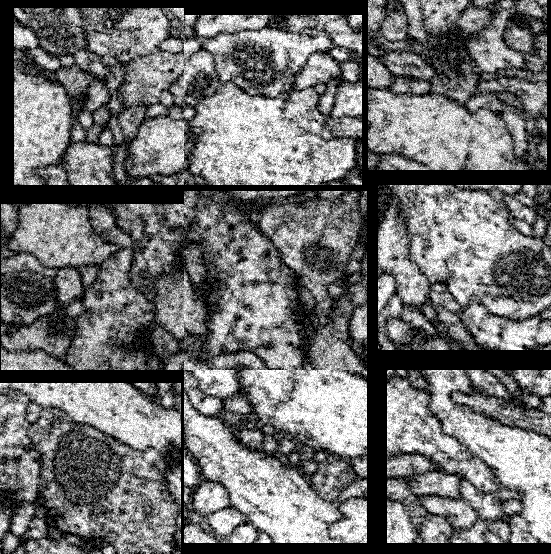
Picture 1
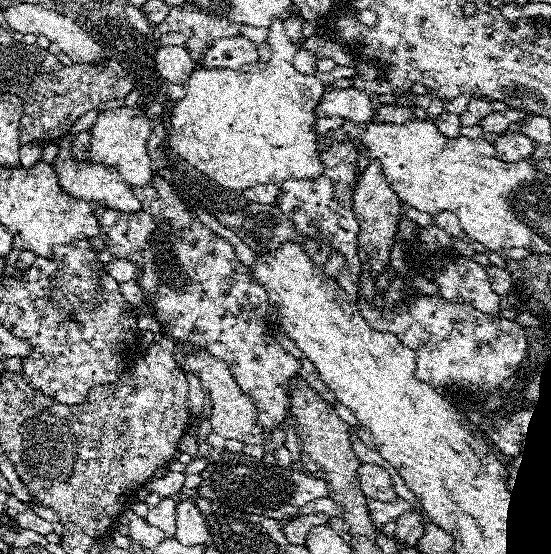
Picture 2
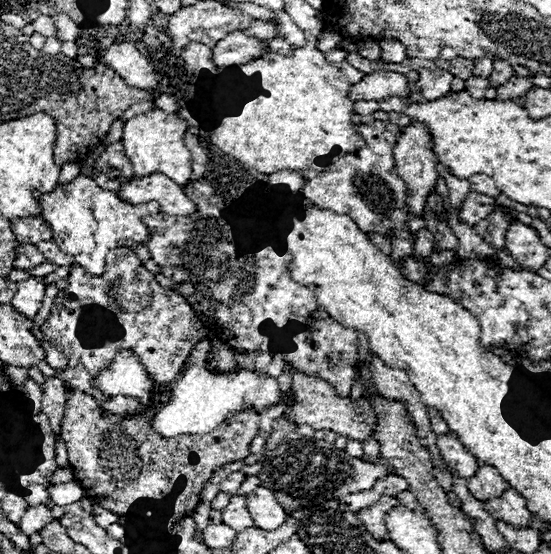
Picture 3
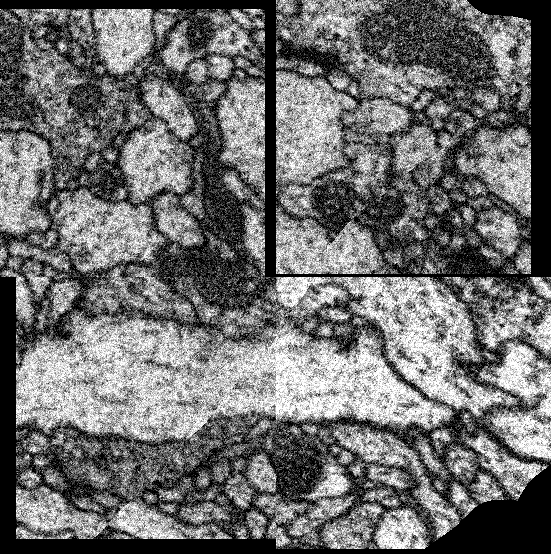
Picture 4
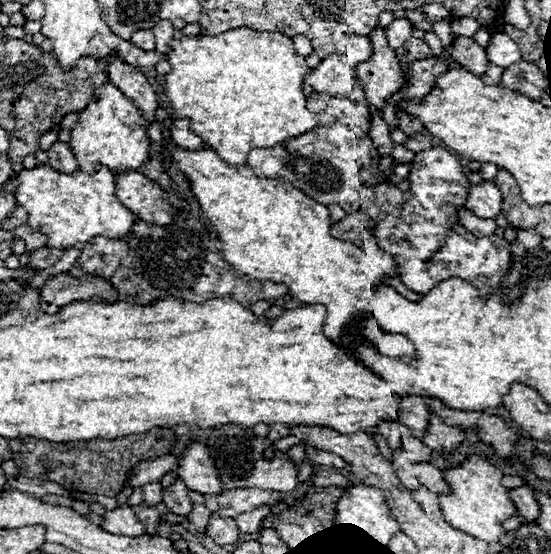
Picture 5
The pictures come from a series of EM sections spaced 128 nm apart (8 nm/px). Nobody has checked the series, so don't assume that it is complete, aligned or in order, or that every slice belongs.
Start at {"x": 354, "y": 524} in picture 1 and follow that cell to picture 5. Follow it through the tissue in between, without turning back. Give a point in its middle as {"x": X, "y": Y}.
{"x": 364, "y": 513}

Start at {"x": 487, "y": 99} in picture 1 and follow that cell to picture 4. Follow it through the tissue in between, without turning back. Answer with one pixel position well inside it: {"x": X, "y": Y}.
{"x": 460, "y": 124}

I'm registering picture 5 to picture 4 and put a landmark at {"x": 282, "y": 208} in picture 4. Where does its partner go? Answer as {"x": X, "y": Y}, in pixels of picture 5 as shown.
{"x": 252, "y": 173}

